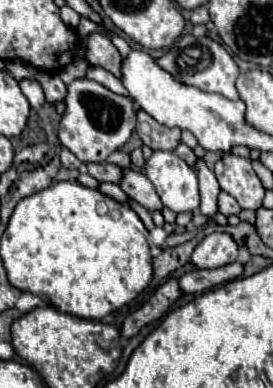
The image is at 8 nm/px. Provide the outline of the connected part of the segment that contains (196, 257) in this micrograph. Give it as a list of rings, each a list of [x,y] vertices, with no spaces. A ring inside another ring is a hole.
[[[226,232],[208,234],[194,250],[192,264],[196,268],[220,268],[238,258],[238,244]]]

